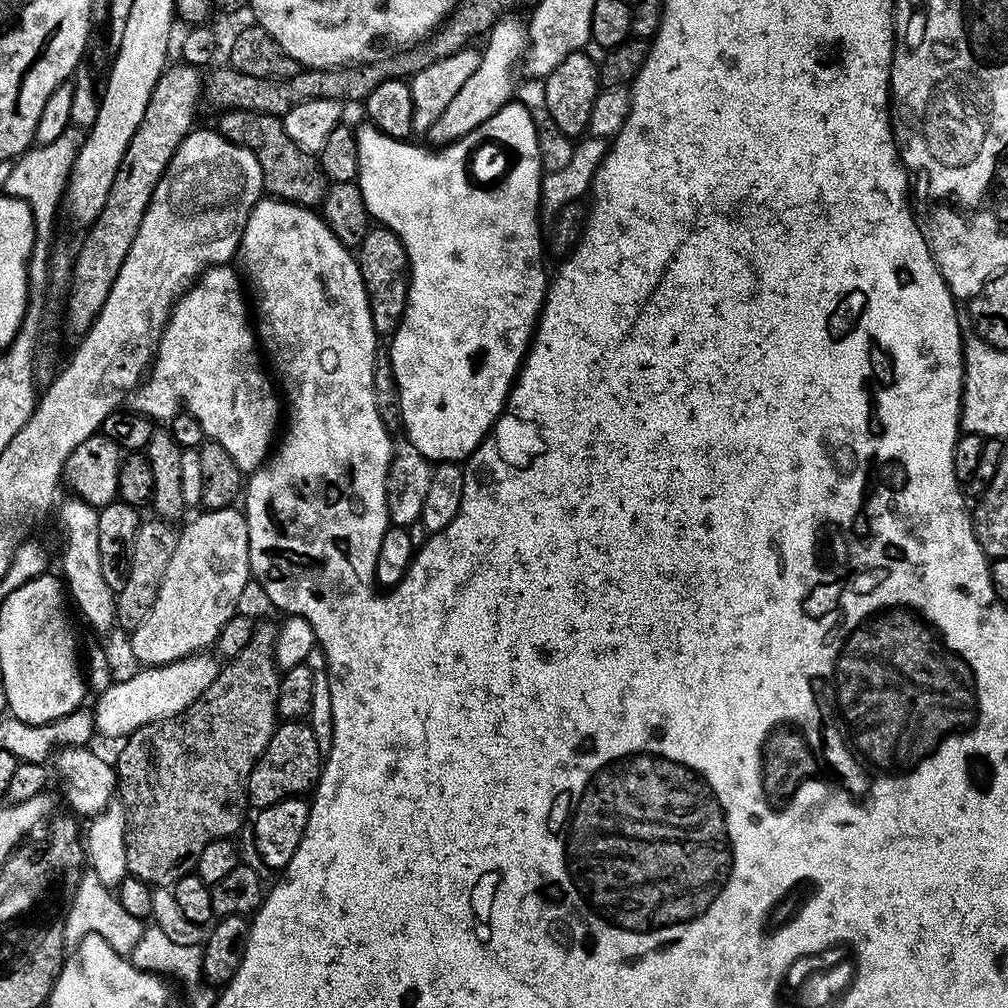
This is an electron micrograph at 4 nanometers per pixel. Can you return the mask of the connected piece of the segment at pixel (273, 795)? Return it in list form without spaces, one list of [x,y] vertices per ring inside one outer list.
[[[285,720],[283,722],[277,723],[276,732],[270,738],[270,742],[266,746],[266,750],[262,753],[262,755],[260,755],[258,762],[252,766],[252,773],[248,779],[249,805],[251,805],[253,809],[259,810],[261,808],[265,808],[266,806],[270,806],[279,800],[285,800],[287,796],[304,796],[305,794],[311,793],[316,787],[316,781],[320,779],[320,769],[324,767],[324,757],[325,753],[320,751],[320,747],[318,746],[318,738],[314,734],[311,723],[305,722],[304,720]]]

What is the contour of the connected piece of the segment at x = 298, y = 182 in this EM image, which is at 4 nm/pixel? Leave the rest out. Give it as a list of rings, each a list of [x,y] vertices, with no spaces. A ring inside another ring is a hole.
[[[224,110],[219,113],[218,131],[230,142],[240,144],[256,155],[262,166],[265,189],[277,200],[288,200],[291,204],[305,206],[323,205],[324,195],[328,193],[330,181],[320,169],[319,159],[313,153],[299,148],[286,134],[284,121],[279,116],[247,112],[246,110]]]

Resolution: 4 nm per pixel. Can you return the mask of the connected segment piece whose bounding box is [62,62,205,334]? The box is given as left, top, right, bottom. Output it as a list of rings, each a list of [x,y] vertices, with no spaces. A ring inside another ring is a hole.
[[[174,64],[165,67],[158,78],[150,94],[146,114],[142,114],[142,122],[138,122],[138,130],[134,130],[134,138],[130,138],[130,146],[126,146],[126,154],[122,154],[118,174],[114,174],[110,198],[106,198],[106,206],[102,206],[98,218],[87,229],[89,232],[84,245],[76,248],[72,280],[68,283],[66,307],[62,312],[65,326],[75,334],[87,332],[102,310],[110,294],[110,286],[114,286],[114,278],[118,278],[118,270],[138,234],[138,226],[142,226],[142,218],[154,198],[158,182],[163,178],[178,146],[193,131],[196,107],[202,104],[205,77],[197,65]]]

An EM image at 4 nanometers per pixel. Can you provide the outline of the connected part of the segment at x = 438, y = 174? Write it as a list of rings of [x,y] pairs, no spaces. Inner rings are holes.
[[[509,102],[503,104],[498,110],[498,114],[494,114],[490,118],[486,118],[486,122],[482,122],[482,126],[478,126],[474,130],[470,130],[470,134],[466,134],[462,138],[458,138],[453,144],[445,144],[437,150],[428,150],[432,152],[423,152],[418,145],[412,144],[408,140],[396,140],[393,136],[388,136],[384,132],[379,132],[371,122],[364,122],[361,128],[355,129],[356,141],[358,142],[358,174],[356,180],[362,190],[362,198],[366,202],[366,210],[369,217],[373,221],[379,222],[383,227],[388,228],[399,237],[404,243],[404,248],[408,251],[408,266],[410,269],[410,279],[408,282],[408,305],[404,311],[404,317],[400,319],[400,324],[396,331],[391,333],[392,340],[392,356],[390,355],[390,363],[392,366],[392,378],[396,382],[396,390],[398,393],[398,420],[404,424],[404,432],[407,443],[410,443],[425,456],[429,462],[464,462],[471,456],[472,451],[484,441],[485,436],[491,433],[496,419],[500,417],[500,413],[504,411],[504,405],[508,402],[508,394],[512,390],[512,385],[516,383],[516,374],[520,371],[521,364],[524,363],[524,356],[528,352],[528,346],[532,342],[532,337],[536,331],[536,321],[540,318],[540,311],[544,308],[544,297],[548,291],[550,283],[549,273],[544,273],[544,248],[540,245],[540,216],[542,217],[542,205],[540,203],[540,182],[542,179],[542,169],[540,167],[540,155],[538,154],[538,138],[536,137],[536,120],[534,116],[528,113],[528,108],[524,104],[516,104],[517,102]]]

